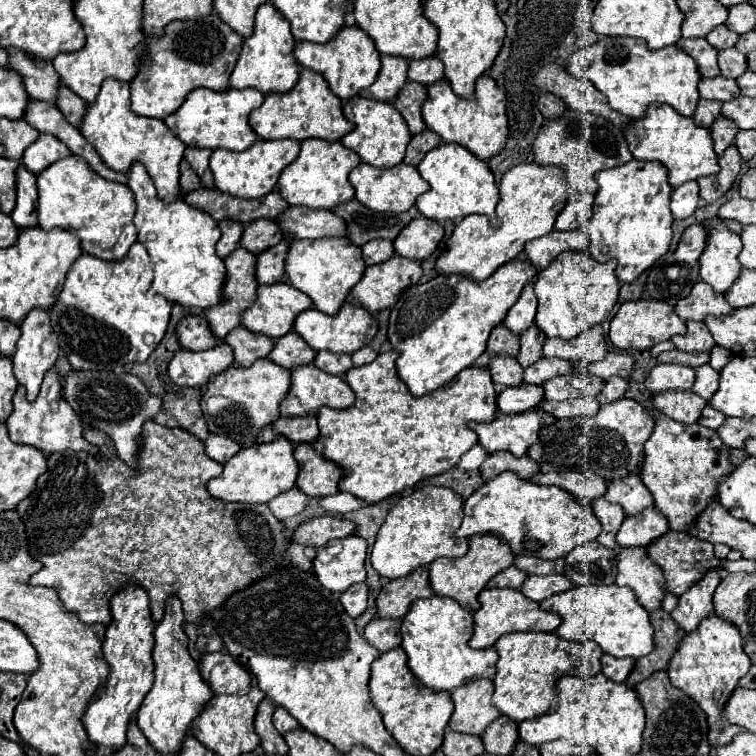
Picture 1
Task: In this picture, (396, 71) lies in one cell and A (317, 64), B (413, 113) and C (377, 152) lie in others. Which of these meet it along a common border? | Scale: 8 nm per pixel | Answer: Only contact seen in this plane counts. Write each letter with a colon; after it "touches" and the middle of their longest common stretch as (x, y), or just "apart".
A: touches (376, 76)
B: touches (398, 90)
C: touches (374, 99)

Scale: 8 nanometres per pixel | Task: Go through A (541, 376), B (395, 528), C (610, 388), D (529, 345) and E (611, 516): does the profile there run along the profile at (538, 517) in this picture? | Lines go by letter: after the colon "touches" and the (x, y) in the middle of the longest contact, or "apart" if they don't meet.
A: apart
B: touches (460, 524)
C: apart
D: apart
E: touches (596, 519)

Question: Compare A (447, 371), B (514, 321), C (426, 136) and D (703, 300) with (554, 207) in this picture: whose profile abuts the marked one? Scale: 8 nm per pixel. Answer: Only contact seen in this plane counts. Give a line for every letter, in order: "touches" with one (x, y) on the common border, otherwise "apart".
A: touches (483, 279)
B: apart
C: apart
D: apart

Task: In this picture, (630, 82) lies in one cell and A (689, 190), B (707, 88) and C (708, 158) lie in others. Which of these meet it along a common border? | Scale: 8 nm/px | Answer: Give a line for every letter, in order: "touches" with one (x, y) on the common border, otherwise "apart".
A: apart
B: touches (697, 88)
C: touches (662, 103)

